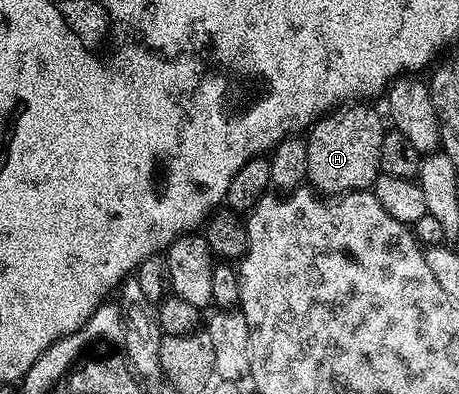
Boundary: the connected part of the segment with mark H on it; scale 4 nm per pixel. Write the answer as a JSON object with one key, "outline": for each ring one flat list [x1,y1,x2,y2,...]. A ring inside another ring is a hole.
{"outline":[[351,100,324,114,306,131,309,148,306,181,320,194,338,196,374,187,381,173,381,140,385,133,385,118,380,111,379,114,366,101]]}

